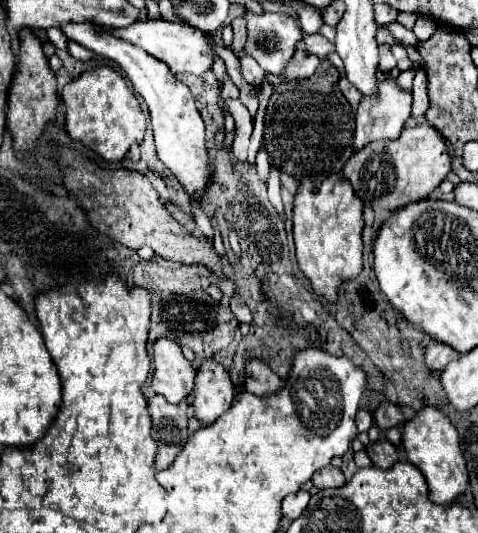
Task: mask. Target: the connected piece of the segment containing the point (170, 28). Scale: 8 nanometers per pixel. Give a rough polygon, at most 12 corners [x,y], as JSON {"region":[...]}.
{"region":[[166,20],[104,28],[168,64],[204,74],[212,48],[200,30]]}

